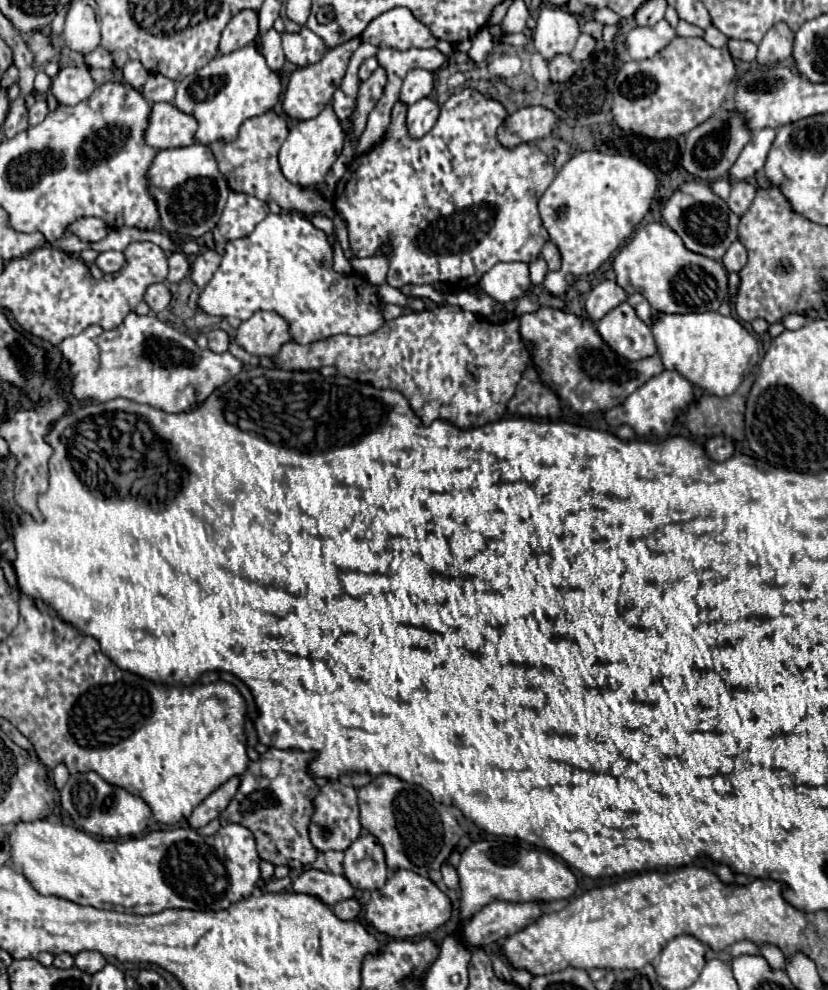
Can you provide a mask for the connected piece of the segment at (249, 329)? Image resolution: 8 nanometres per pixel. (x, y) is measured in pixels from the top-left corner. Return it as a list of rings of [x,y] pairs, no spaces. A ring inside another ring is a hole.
[[[257,311],[237,327],[235,341],[251,355],[273,357],[275,351],[291,341],[287,321],[273,311]]]

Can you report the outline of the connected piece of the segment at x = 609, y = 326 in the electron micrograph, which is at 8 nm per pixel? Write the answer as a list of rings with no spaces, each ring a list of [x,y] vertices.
[[[621,303],[609,311],[597,323],[597,331],[617,355],[629,361],[639,361],[657,353],[649,325],[637,317],[629,303]]]

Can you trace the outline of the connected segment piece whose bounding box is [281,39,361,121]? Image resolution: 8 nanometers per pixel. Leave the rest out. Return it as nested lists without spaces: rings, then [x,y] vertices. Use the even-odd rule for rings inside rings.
[[[351,39],[331,51],[327,51],[323,55],[321,61],[313,63],[313,65],[307,65],[307,67],[301,67],[301,69],[295,69],[289,77],[289,83],[287,83],[287,91],[283,95],[283,111],[291,117],[291,119],[313,119],[315,115],[319,115],[319,111],[323,111],[323,107],[333,99],[333,93],[335,93],[335,87],[339,87],[345,71],[347,71],[347,63],[351,59],[351,55],[355,53],[355,49],[361,45],[361,39]]]

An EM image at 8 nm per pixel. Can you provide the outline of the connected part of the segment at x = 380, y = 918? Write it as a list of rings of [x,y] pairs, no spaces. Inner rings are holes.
[[[399,869],[395,871],[385,887],[375,889],[365,909],[365,919],[381,933],[387,933],[395,939],[409,939],[429,931],[435,931],[451,917],[449,897],[427,877],[421,877],[413,871]]]

